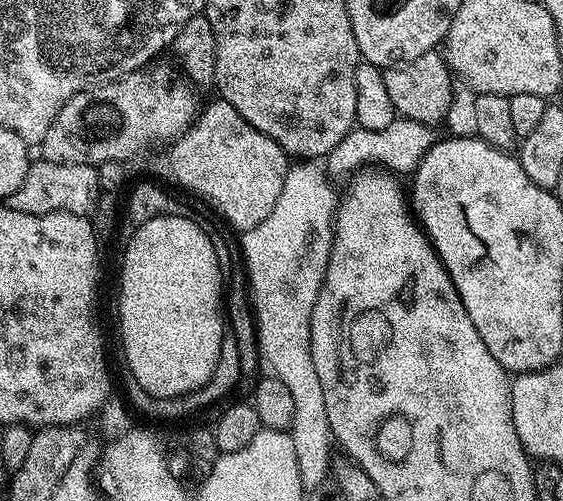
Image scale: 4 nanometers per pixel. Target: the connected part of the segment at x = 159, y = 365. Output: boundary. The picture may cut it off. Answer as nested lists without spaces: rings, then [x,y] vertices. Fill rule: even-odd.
[[[158,216],[150,222],[138,225],[134,229],[131,241],[123,252],[123,269],[119,272],[119,336],[123,339],[123,356],[127,359],[127,368],[131,371],[130,379],[150,396],[173,398],[196,392],[211,381],[211,376],[217,366],[217,358],[221,350],[223,333],[225,331],[225,316],[223,320],[223,268],[219,265],[219,252],[213,241],[207,237],[207,232],[191,216]]]

